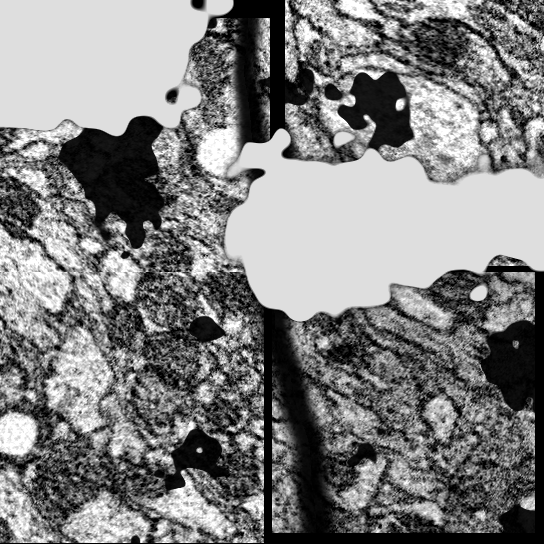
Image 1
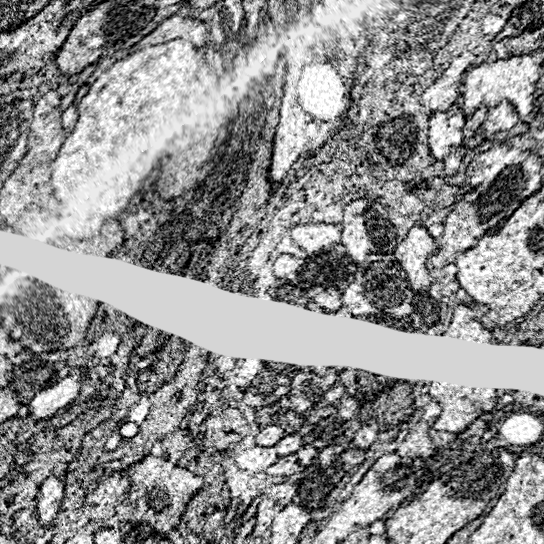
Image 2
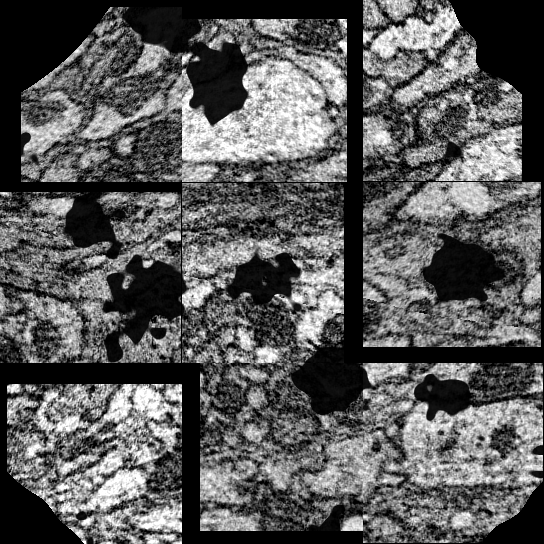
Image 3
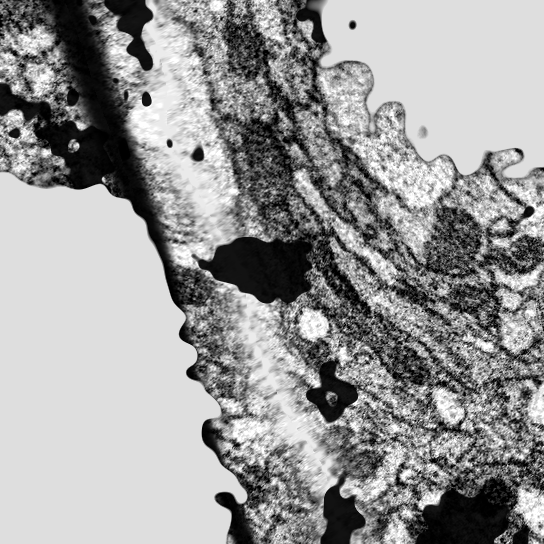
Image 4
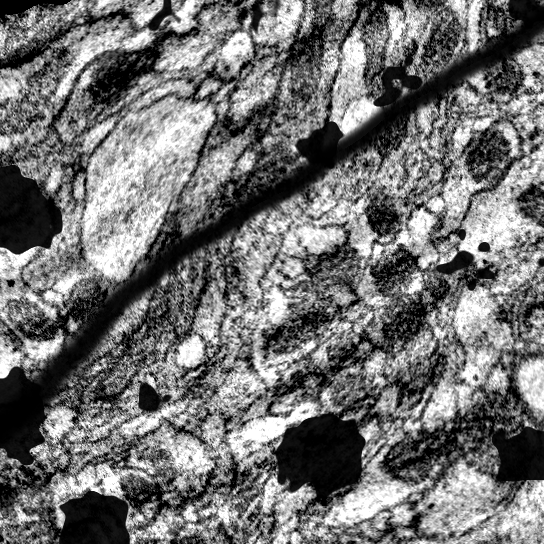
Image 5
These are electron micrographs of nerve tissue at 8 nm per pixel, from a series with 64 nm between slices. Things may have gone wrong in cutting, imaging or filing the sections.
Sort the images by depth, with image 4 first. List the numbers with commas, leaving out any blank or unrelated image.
4, 5, 1, 2, 3

